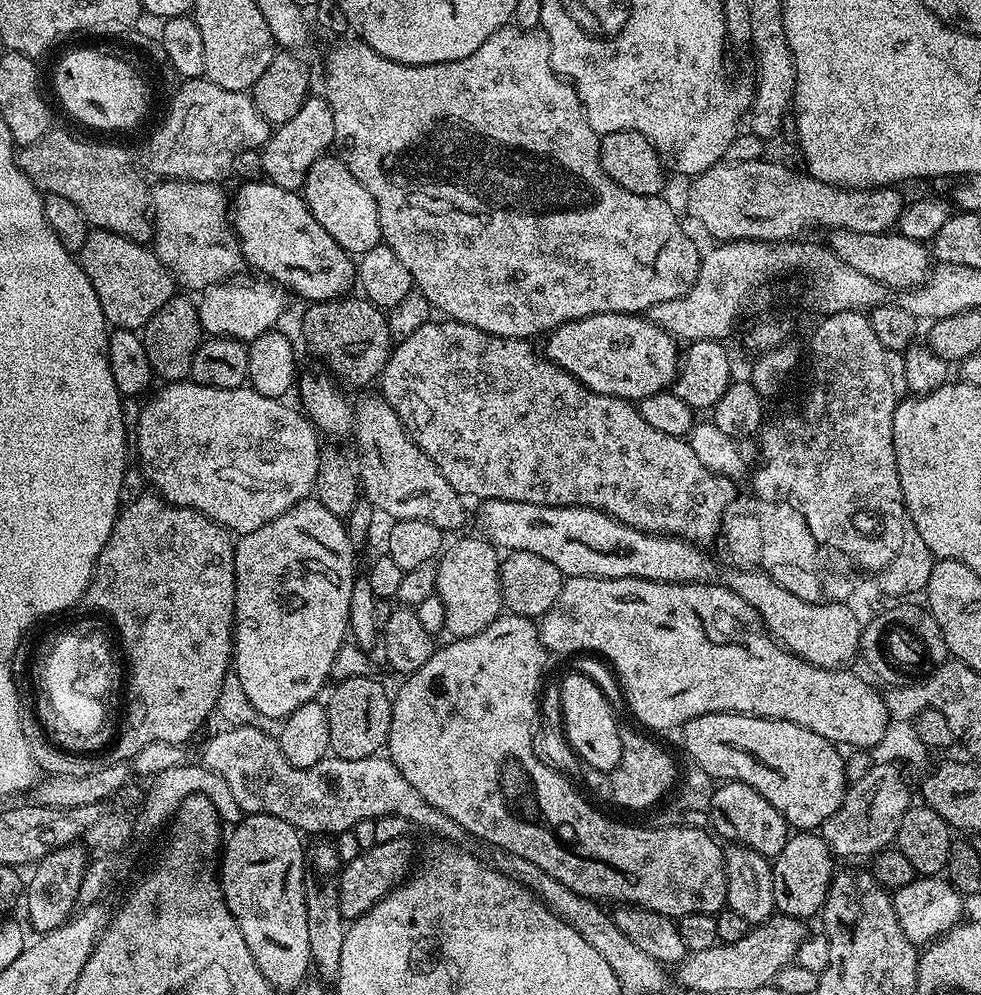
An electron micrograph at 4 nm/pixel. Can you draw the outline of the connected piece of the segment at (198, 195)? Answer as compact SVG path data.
M161 179L160 185L150 192L150 211L154 221L151 247L156 257L168 267L177 285L181 289L196 288L203 290L212 288L215 284L231 281L235 272L245 271L246 261L240 249L240 240L232 228L230 219L230 200L219 183L194 182L193 180Z

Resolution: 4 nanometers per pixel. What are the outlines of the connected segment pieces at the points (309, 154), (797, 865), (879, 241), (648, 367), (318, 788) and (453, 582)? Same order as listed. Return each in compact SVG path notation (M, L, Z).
M309 95L306 102L302 102L302 110L290 118L290 122L279 125L269 135L260 152L264 176L268 183L277 184L286 190L296 192L303 189L306 174L318 158L322 158L334 145L334 114L330 114L330 106L323 95Z
M800 830L789 835L782 854L771 861L774 878L774 902L776 912L782 916L792 916L795 920L807 921L821 911L824 900L828 897L828 888L834 875L834 857L823 835L812 830Z
M834 228L827 233L826 246L842 262L854 266L858 274L874 278L874 282L885 284L890 290L911 290L924 283L930 271L930 252L919 240L911 240L892 232L858 234L849 228Z
M607 312L581 320L571 320L547 333L544 342L543 355L562 370L566 370L566 374L578 378L578 382L582 382L591 392L633 402L644 400L650 394L671 389L676 382L676 373L680 370L682 359L681 349L674 337L666 334L666 330L654 326L643 315L630 312Z
M251 723L228 726L225 732L216 732L204 744L198 756L199 763L214 770L234 790L234 802L238 802L241 813L257 816L266 814L290 822L297 832L320 832L316 834L339 834L353 831L363 820L376 820L379 816L401 816L428 832L441 836L444 842L457 846L469 843L470 837L454 818L434 810L402 778L398 766L387 755L377 754L370 758L347 760L329 755L322 762L309 768L290 766L286 754L282 754L279 739L267 736L262 729Z
M476 536L456 540L453 544L451 541L443 549L436 564L434 595L445 607L445 629L448 632L452 631L451 635L456 638L478 634L482 630L486 630L486 626L490 626L490 622L494 622L502 615L500 598L502 556L495 544L492 544L487 538Z

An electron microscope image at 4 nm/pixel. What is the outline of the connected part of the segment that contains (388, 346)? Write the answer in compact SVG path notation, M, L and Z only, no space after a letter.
M349 294L338 300L318 300L307 305L300 328L308 348L320 360L325 360L327 371L345 389L364 388L383 372L392 354L394 341L390 334L385 309L363 298Z

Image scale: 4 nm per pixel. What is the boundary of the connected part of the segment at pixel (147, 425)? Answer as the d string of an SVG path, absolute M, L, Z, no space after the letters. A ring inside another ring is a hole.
M190 378L168 382L163 387L141 410L136 428L134 424L134 452L140 455L139 468L155 495L168 504L200 512L237 537L266 526L278 514L286 514L290 506L313 495L322 451L321 437L312 421L297 409L296 413L288 402L263 397L249 386L215 388L195 384Z

